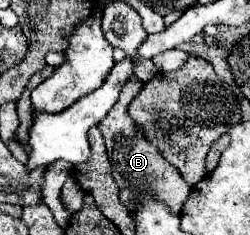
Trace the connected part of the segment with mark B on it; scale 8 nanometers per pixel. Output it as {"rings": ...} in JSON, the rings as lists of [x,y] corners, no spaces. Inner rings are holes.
{"rings":[[[138,78],[126,82],[126,86],[122,88],[120,92],[120,98],[118,98],[118,104],[110,110],[110,114],[106,114],[106,118],[98,124],[98,130],[102,132],[104,136],[104,142],[106,142],[106,150],[108,150],[108,156],[110,156],[110,164],[112,164],[112,176],[120,188],[120,200],[124,204],[124,208],[128,210],[128,214],[134,214],[134,208],[136,204],[140,202],[138,200],[138,192],[142,192],[144,188],[156,196],[160,202],[164,202],[174,214],[180,214],[184,202],[188,200],[190,196],[190,184],[182,178],[182,174],[172,166],[168,164],[162,154],[158,152],[156,146],[152,146],[150,142],[146,142],[146,138],[142,136],[142,132],[136,128],[136,124],[132,122],[132,118],[128,116],[126,108],[128,104],[134,100],[134,96],[140,92],[142,88],[142,82]]]}

